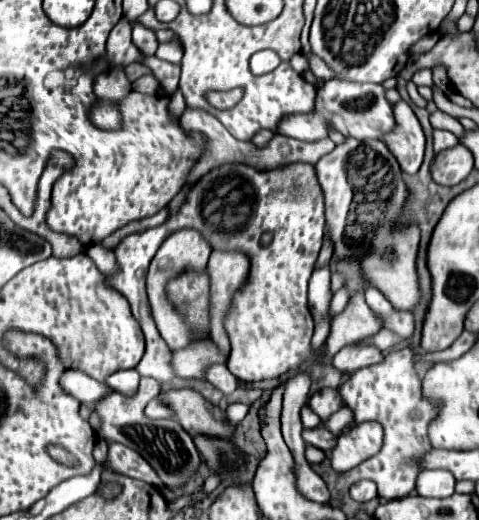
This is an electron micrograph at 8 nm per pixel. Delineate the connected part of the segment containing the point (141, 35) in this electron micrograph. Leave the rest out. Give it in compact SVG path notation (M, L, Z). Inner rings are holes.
M132 22L132 40L144 56L152 56L158 47L158 40L152 30L144 28L140 22Z

